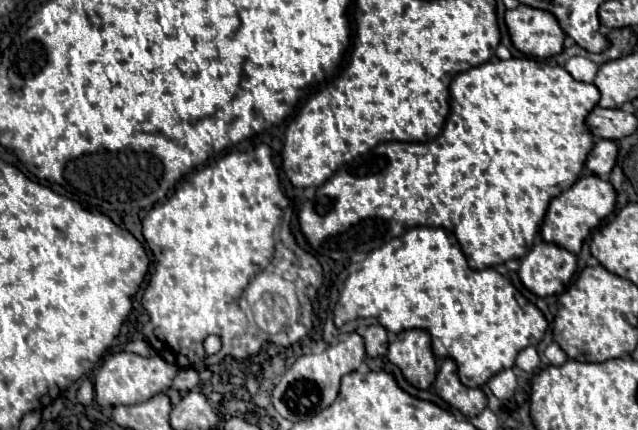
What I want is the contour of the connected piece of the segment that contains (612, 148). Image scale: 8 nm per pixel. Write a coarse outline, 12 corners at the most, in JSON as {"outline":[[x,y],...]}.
{"outline":[[598,139],[586,169],[606,177],[616,163],[614,141]]}

